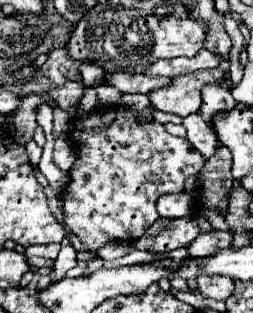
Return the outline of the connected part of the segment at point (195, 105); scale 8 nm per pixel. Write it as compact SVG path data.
M195 71L181 77L175 77L169 87L155 89L149 93L149 99L155 109L175 113L179 117L187 117L191 113L199 113L201 107L201 89L205 85L221 83L213 71Z

